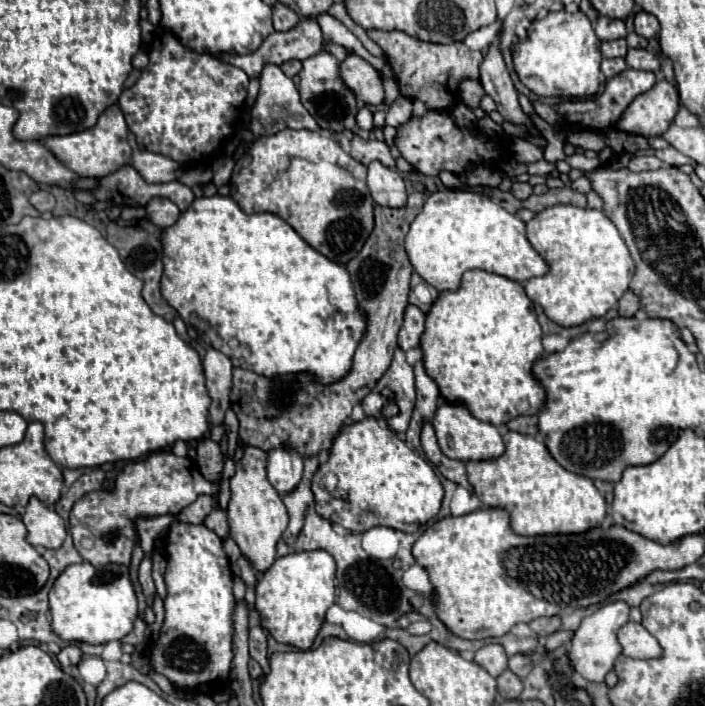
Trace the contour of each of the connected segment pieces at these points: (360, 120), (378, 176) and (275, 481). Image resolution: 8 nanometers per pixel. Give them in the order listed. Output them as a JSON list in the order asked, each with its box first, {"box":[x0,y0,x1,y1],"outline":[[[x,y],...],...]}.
[{"box":[356,106,372,132],"outline":[[[360,106],[360,108],[358,108],[356,124],[358,124],[358,128],[362,128],[362,130],[366,130],[366,132],[372,128],[372,112],[370,112],[366,106]]]},{"box":[366,162,406,208],"outline":[[[370,162],[366,182],[376,204],[388,208],[402,208],[406,204],[406,186],[396,170],[390,170],[380,162]]]},{"box":[268,448,302,496],"outline":[[[276,448],[268,452],[268,480],[280,496],[290,494],[302,478],[302,458],[290,448]]]}]

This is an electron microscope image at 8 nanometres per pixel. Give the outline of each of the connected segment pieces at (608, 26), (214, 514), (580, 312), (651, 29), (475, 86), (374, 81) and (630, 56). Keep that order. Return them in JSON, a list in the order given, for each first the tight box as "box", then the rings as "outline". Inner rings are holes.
[{"box":[596,16,627,40],"outline":[[[598,16],[596,36],[600,40],[618,40],[618,38],[626,38],[627,34],[627,27],[624,26],[622,20],[612,20],[612,18],[606,18],[606,16]]]},{"box":[204,508,230,538],"outline":[[[222,508],[218,510],[212,510],[206,520],[204,520],[206,526],[210,526],[210,530],[214,530],[220,538],[226,538],[230,534],[230,526],[228,526],[228,520],[226,520],[226,512]]]},{"box":[524,204,634,326],"outline":[[[562,204],[546,208],[538,212],[530,222],[526,222],[526,238],[532,244],[532,248],[546,260],[550,270],[540,278],[528,280],[524,290],[532,302],[544,308],[544,314],[552,322],[558,322],[560,326],[580,326],[590,318],[600,318],[610,308],[614,308],[622,298],[622,294],[628,290],[628,284],[634,276],[634,260],[630,258],[630,252],[622,236],[618,234],[616,226],[602,210],[562,206]]]},{"box":[634,12,660,38],"outline":[[[638,12],[636,18],[634,18],[634,30],[644,38],[652,38],[652,36],[658,34],[660,26],[658,26],[658,20],[652,14]]]},{"box":[460,80,484,108],"outline":[[[466,80],[462,82],[460,86],[460,96],[462,96],[462,102],[468,106],[468,108],[478,108],[480,106],[480,98],[484,96],[484,88],[480,82],[474,82],[474,80]]]},{"box":[340,54,384,104],"outline":[[[348,54],[346,60],[340,62],[340,80],[364,104],[384,102],[384,88],[380,74],[364,58],[356,54]]]},{"box":[626,50,660,72],"outline":[[[628,50],[626,64],[634,70],[648,70],[648,72],[660,70],[660,60],[650,50]]]}]

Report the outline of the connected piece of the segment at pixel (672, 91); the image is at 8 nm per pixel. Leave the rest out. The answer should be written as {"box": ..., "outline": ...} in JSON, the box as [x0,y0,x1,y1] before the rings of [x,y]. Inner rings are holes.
{"box":[616,80,680,138],"outline":[[[660,80],[648,92],[636,96],[628,104],[624,114],[616,122],[616,128],[646,138],[662,136],[672,124],[678,108],[680,108],[680,98],[676,86],[668,80]]]}

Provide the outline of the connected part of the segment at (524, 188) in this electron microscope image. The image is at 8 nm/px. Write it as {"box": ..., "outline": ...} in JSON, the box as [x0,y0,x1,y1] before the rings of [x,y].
{"box":[510,182,532,200],"outline":[[[514,182],[510,192],[518,198],[518,200],[526,200],[530,194],[532,194],[532,186],[526,184],[526,182]]]}

